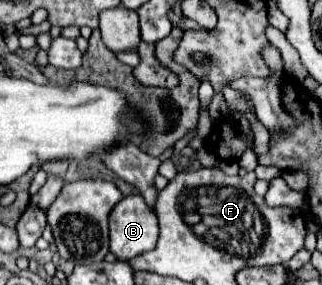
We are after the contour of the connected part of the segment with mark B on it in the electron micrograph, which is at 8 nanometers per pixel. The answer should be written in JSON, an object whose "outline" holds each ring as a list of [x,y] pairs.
{"outline":[[[129,195],[123,197],[109,215],[109,229],[111,229],[111,253],[117,255],[121,261],[133,259],[133,255],[141,255],[145,251],[151,251],[157,243],[159,235],[159,223],[153,209],[147,207],[141,195]]]}

